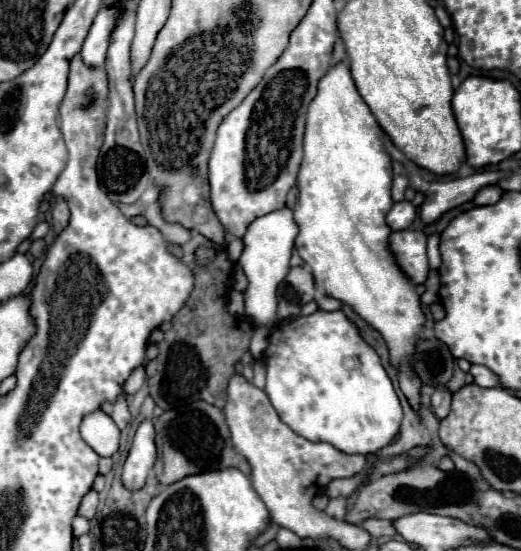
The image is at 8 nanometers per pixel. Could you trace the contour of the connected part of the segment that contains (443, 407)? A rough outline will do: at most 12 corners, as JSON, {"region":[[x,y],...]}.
{"region":[[435,390],[431,406],[437,418],[445,418],[451,406],[449,390]]}

